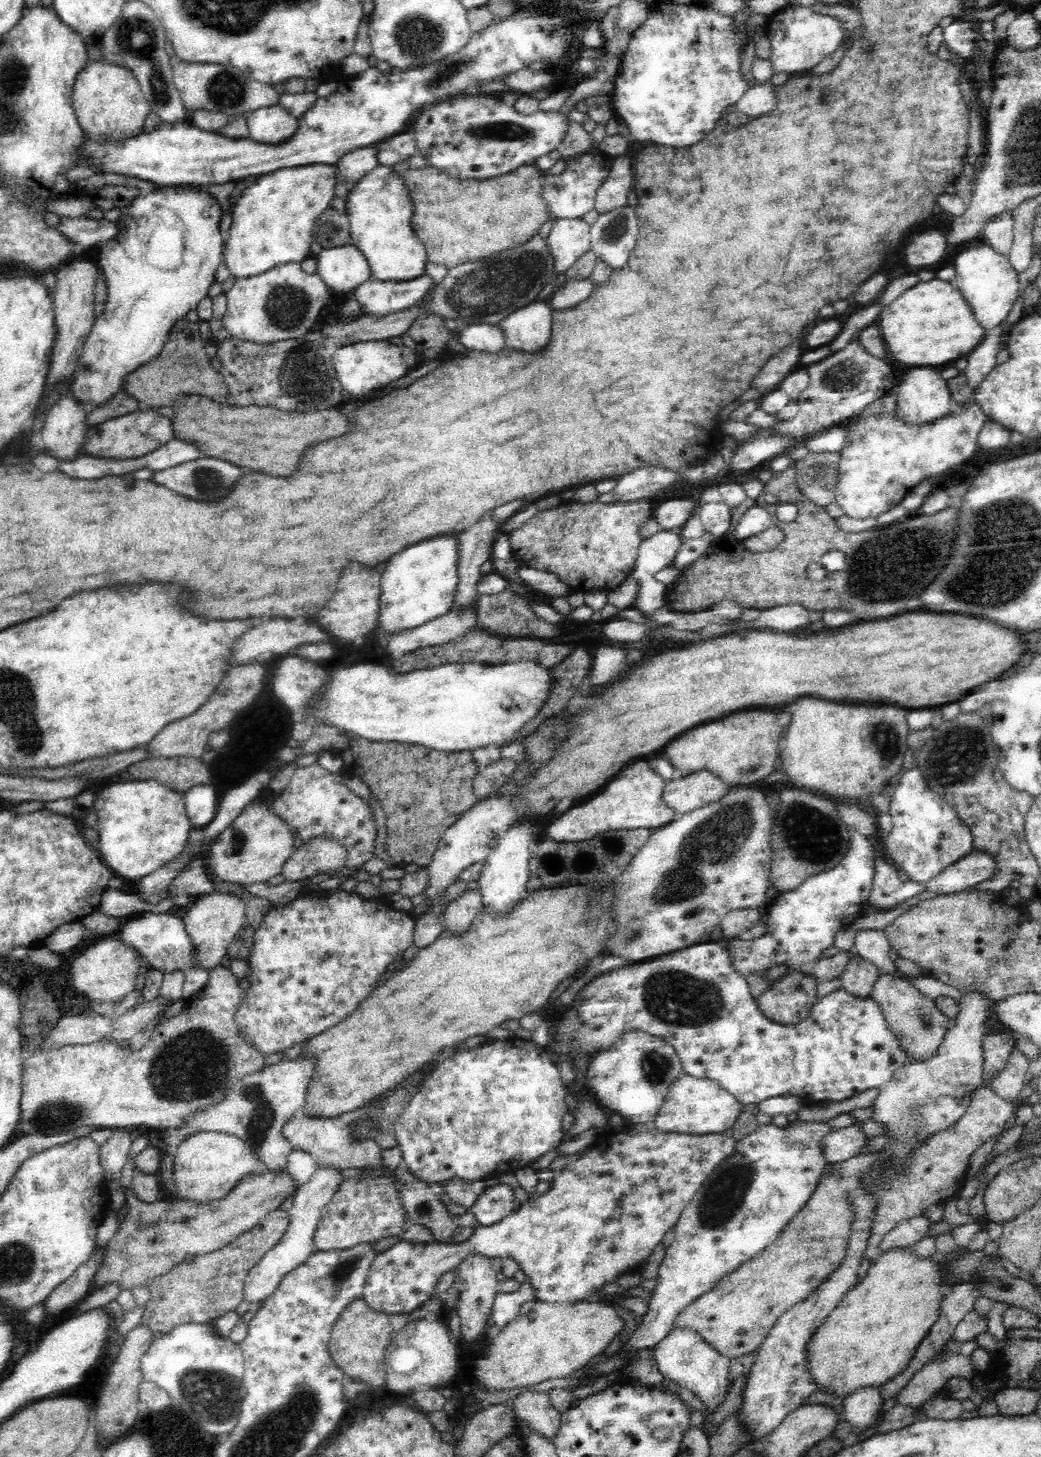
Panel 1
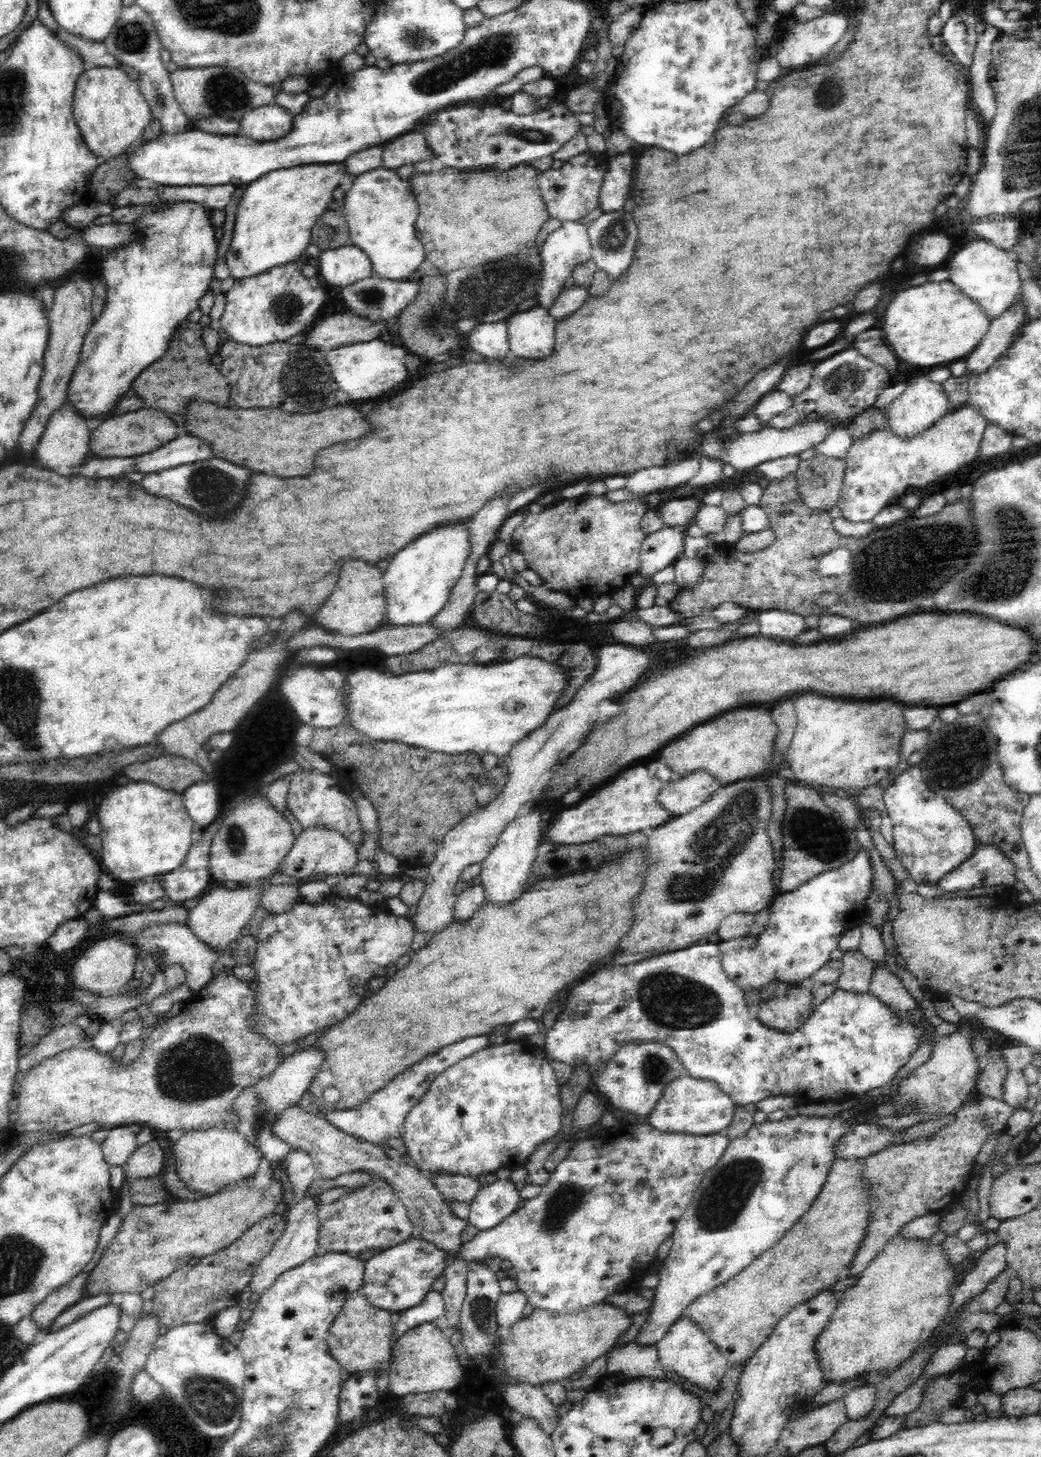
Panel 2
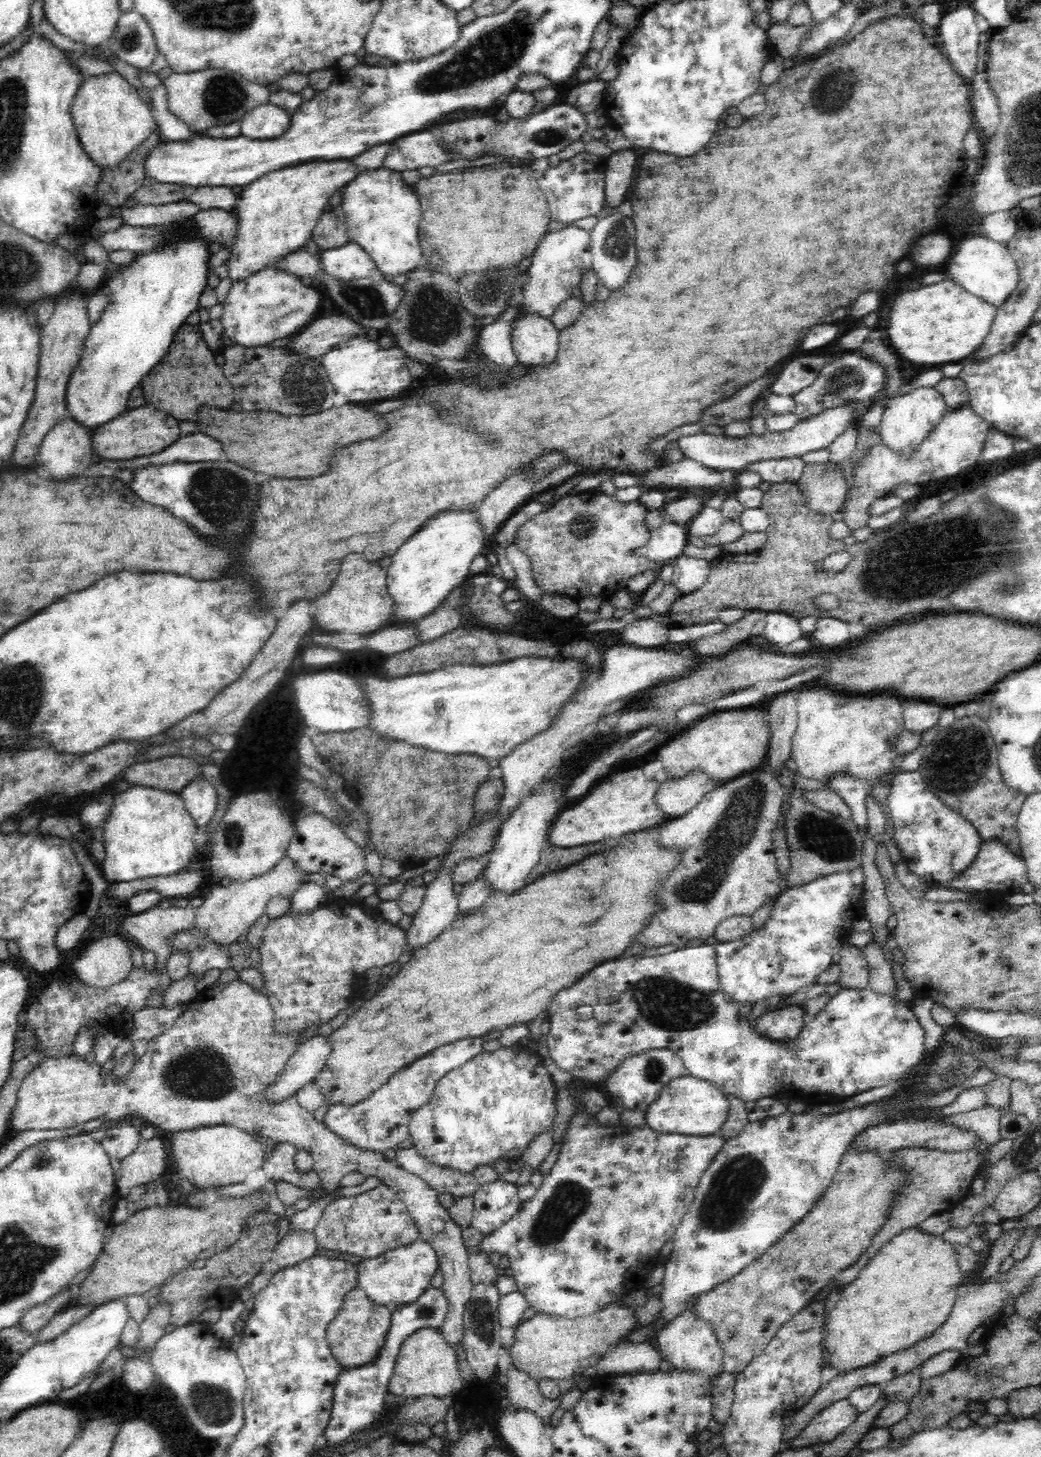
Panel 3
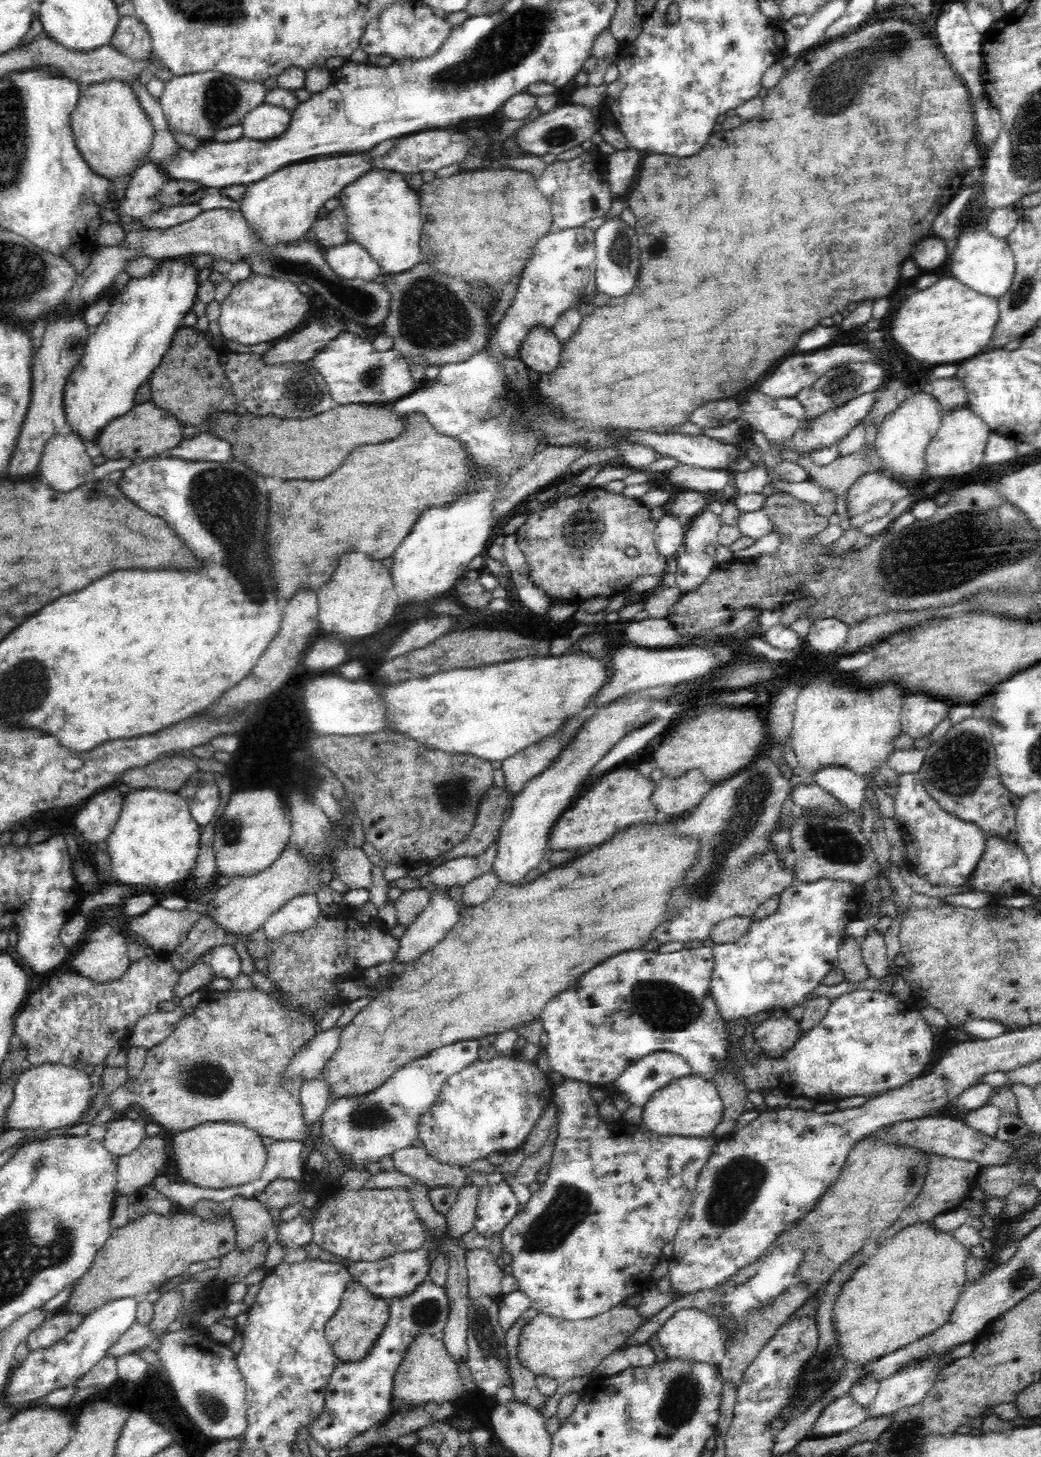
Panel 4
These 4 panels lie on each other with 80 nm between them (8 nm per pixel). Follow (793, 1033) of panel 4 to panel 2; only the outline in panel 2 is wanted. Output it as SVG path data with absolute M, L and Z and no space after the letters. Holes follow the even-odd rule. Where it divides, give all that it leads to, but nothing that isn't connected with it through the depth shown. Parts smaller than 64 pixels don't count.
M796 986L788 988L784 998L772 998L761 1002L758 1019L768 1028L795 1032L809 1017L815 1007L811 990L800 990Z

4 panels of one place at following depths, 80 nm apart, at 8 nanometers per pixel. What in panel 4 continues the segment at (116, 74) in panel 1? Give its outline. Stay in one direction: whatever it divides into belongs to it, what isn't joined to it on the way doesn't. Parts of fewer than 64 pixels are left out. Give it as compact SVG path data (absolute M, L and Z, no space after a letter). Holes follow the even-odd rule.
M122 80L88 84L88 90L80 92L77 106L72 110L71 127L76 148L88 162L88 167L109 180L128 177L152 148L154 127L132 86Z

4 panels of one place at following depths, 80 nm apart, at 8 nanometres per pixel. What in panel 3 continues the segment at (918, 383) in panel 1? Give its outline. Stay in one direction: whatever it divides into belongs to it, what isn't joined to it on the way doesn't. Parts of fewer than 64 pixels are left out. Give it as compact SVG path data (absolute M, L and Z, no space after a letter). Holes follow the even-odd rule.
M918 387L896 398L889 400L883 412L879 427L879 440L886 445L902 451L904 455L911 455L911 450L921 444L926 436L940 422L947 412L947 404L943 396L935 387Z

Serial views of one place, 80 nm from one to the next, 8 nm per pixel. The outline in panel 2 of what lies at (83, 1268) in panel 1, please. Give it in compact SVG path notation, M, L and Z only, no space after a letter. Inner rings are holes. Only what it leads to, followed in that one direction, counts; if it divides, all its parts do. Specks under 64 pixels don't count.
M89 1272L76 1274L70 1282L66 1282L64 1286L60 1286L58 1290L48 1295L44 1299L44 1302L41 1302L32 1309L30 1316L42 1332L64 1310L70 1308L70 1306L76 1304L76 1302L85 1296L84 1285L88 1275Z

